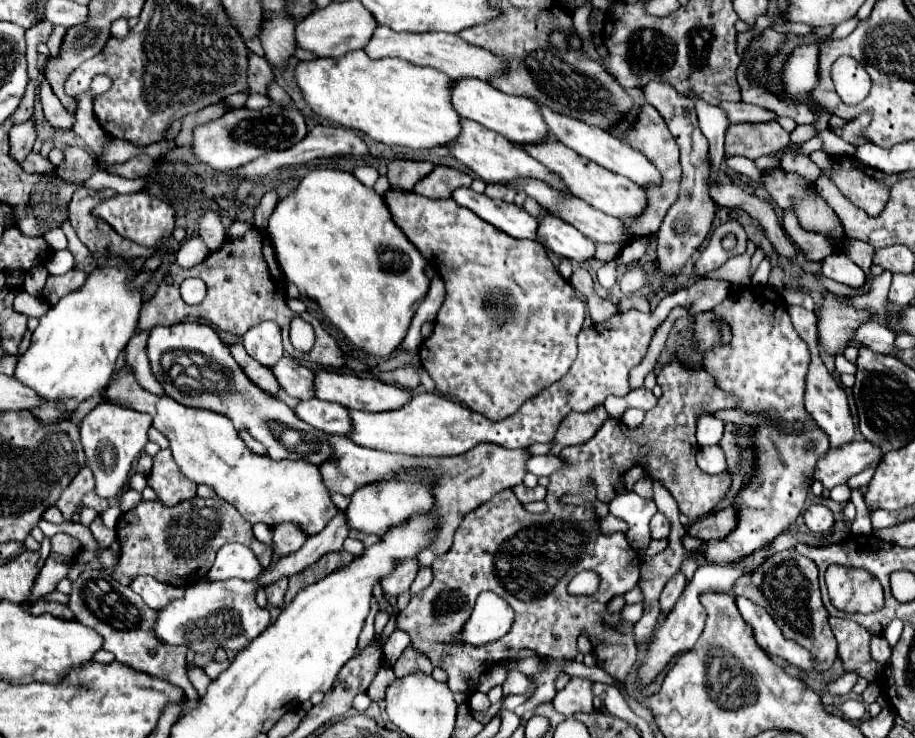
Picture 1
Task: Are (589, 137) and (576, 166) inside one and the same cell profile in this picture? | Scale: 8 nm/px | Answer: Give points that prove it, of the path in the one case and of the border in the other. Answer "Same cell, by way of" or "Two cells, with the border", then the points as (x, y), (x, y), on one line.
Two cells, with the border (555, 140), (573, 149), (578, 155), (605, 167), (608, 171), (616, 173), (616, 175), (626, 177), (626, 179), (633, 181), (641, 188), (645, 188)

